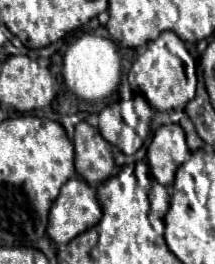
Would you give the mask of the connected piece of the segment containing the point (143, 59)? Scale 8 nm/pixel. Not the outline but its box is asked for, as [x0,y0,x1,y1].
[127,31,197,111]

